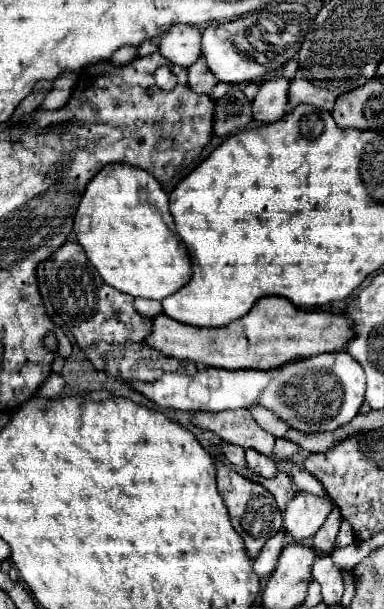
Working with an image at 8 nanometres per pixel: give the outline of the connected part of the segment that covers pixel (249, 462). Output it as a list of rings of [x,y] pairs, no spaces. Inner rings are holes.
[[[246,449],[244,455],[246,455],[246,467],[248,467],[252,473],[256,473],[256,475],[260,475],[260,477],[266,477],[266,479],[274,479],[274,477],[278,475],[276,463],[272,463],[266,455],[260,455],[260,453],[254,451],[254,449]]]

